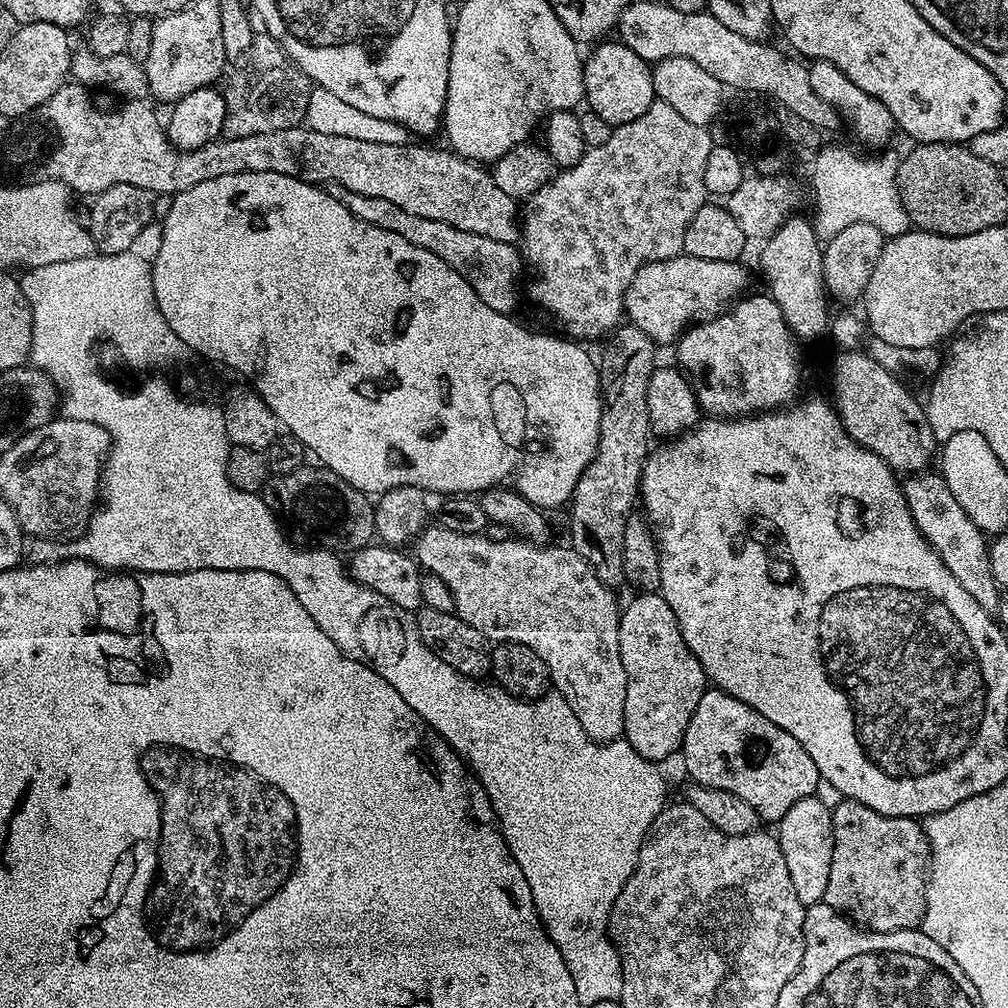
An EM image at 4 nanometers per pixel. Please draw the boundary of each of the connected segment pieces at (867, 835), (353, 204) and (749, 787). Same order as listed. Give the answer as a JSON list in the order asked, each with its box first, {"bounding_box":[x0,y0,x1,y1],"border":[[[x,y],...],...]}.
[{"bounding_box":[823,799,928,932],"border":[[[841,799],[832,810],[834,858],[830,862],[830,882],[823,903],[869,932],[901,932],[921,927],[928,905],[926,841],[921,825],[911,816],[887,816],[870,810],[856,800]]]},{"bounding_box":[326,184,522,312],"border":[[[329,184],[326,190],[362,222],[370,222],[382,230],[390,230],[406,238],[414,246],[422,250],[430,250],[430,254],[442,258],[442,262],[458,270],[458,274],[462,274],[462,278],[470,282],[476,296],[482,298],[486,306],[499,312],[513,311],[512,307],[516,304],[516,283],[520,280],[520,260],[522,264],[522,252],[516,244],[498,242],[482,234],[458,230],[441,220],[422,218],[418,214],[406,214],[406,210],[394,206],[394,202],[386,202],[386,198],[370,198],[362,194],[354,194],[343,188],[341,184]]]},{"bounding_box":[682,687,822,822],"border":[[[709,687],[698,698],[698,706],[694,706],[694,714],[690,718],[690,726],[686,726],[682,757],[684,768],[692,775],[691,779],[707,788],[726,790],[742,802],[750,802],[754,810],[760,815],[761,821],[778,822],[794,806],[794,802],[802,802],[802,798],[817,795],[816,787],[822,784],[818,766],[814,766],[814,758],[802,750],[802,742],[794,738],[786,730],[774,726],[770,718],[762,718],[758,710],[743,704],[738,698],[720,691],[719,688]]]}]

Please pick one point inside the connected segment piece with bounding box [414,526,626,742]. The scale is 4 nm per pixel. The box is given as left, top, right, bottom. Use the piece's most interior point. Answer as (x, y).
(547, 598)

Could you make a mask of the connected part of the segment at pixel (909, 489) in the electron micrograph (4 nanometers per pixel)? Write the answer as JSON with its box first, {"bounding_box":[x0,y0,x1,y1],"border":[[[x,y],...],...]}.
{"bounding_box":[902,470,1002,614],"border":[[[925,470],[909,475],[902,487],[918,530],[931,544],[938,558],[942,558],[946,570],[954,574],[958,586],[962,586],[962,590],[966,590],[966,594],[970,594],[978,606],[982,606],[989,614],[995,613],[1002,599],[1002,589],[992,573],[992,563],[988,557],[989,541],[985,533],[974,526],[966,510],[958,506],[958,498],[954,498],[947,479],[943,475],[935,476],[932,470]]]}

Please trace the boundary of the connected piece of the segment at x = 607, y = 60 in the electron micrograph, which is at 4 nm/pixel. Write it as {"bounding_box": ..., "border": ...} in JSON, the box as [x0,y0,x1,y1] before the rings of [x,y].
{"bounding_box":[584,42,656,126],"border":[[[608,42],[597,43],[593,47],[597,48],[589,56],[587,53],[584,60],[584,100],[591,112],[598,114],[598,118],[602,118],[607,124],[615,126],[634,122],[634,118],[642,118],[642,114],[646,114],[646,110],[656,99],[656,91],[652,81],[652,68],[649,61],[638,58],[638,54],[634,54],[634,50],[630,50],[624,44],[619,42],[604,43]]]}

